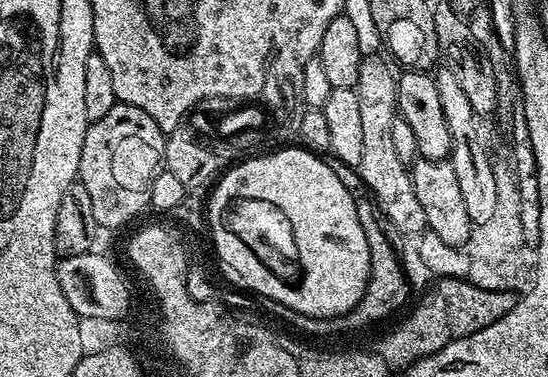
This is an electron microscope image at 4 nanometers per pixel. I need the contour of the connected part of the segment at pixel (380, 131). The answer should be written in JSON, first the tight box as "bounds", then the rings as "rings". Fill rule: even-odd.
{"bounds":[356,56,427,234],"rings":[[[367,56],[361,63],[356,91],[364,136],[363,154],[356,166],[358,173],[385,220],[404,233],[419,234],[427,228],[424,207],[421,206],[415,188],[411,185],[409,168],[397,159],[392,138],[392,125],[395,123],[398,109],[398,85],[395,74],[392,75],[379,56]]]}

